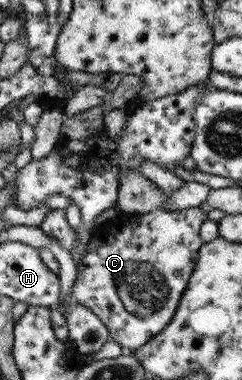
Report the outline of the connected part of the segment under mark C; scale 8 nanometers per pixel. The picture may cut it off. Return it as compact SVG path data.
M178 207L175 211L159 209L141 216L120 216L107 234L93 233L83 260L76 266L71 297L89 307L101 319L109 329L110 339L118 342L123 350L139 350L168 328L191 278L191 270L196 266L201 248L201 220L207 220L201 207Z

